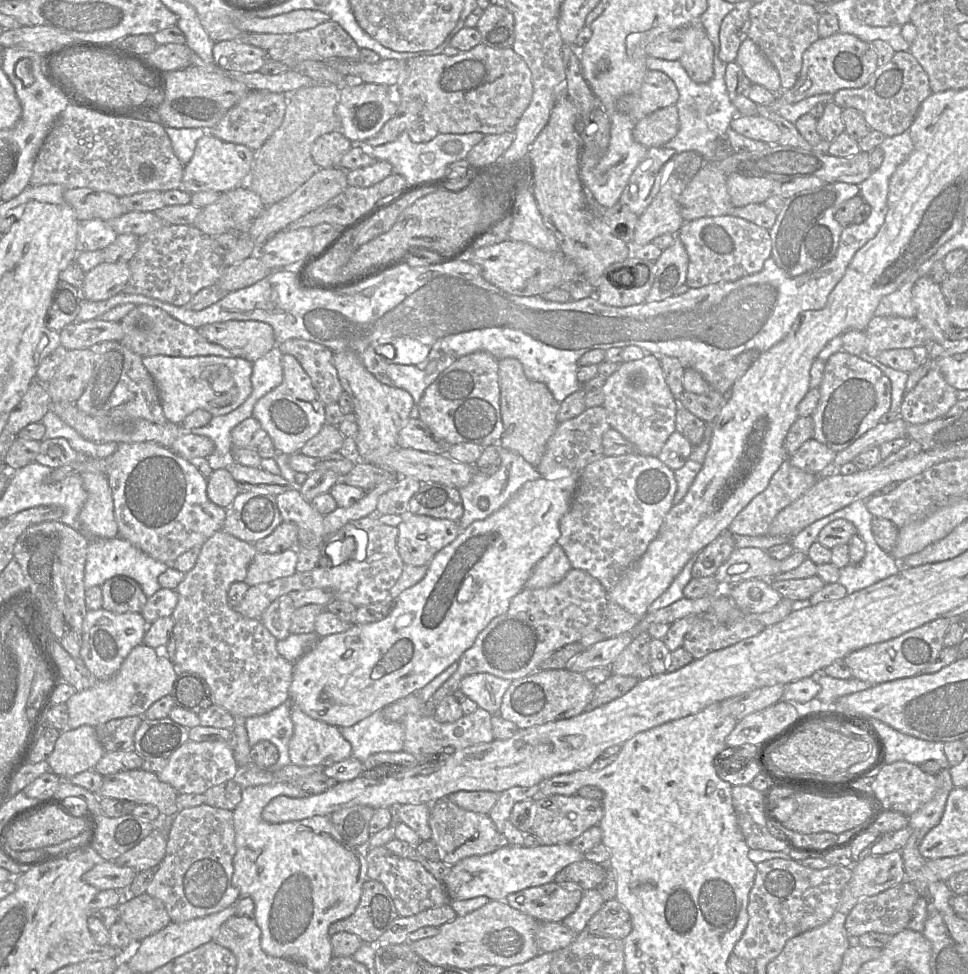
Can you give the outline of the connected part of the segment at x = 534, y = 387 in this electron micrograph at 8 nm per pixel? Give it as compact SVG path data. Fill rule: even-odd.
M515 358L498 360L498 384L504 428L498 445L519 454L536 468L558 425L556 416L560 405L545 384L529 380L525 376L521 362Z

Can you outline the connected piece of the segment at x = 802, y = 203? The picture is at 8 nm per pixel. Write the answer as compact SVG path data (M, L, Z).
M846 182L823 183L821 186L803 190L784 199L783 206L776 213L774 225L769 229L771 257L789 276L795 277L814 271L830 262L836 255L843 226L835 219L835 213L845 201L859 195L859 185Z

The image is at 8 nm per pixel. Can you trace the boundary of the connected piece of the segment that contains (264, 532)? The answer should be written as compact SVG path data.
M240 492L229 508L223 531L255 544L270 535L283 519L274 496L259 492Z

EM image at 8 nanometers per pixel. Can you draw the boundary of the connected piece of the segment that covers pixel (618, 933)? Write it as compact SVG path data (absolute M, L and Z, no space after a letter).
M616 899L607 900L602 907L590 918L586 933L623 940L632 930L629 912Z

